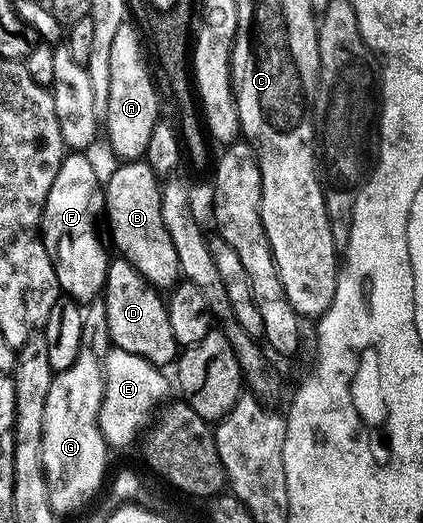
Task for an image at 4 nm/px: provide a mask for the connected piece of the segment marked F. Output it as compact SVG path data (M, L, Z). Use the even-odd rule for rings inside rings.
M71 151L64 156L61 167L57 171L57 179L53 179L53 187L49 187L49 195L45 199L41 226L43 242L51 256L60 290L76 303L90 303L103 292L109 260L107 249L99 238L99 221L101 225L101 214L105 209L103 191L104 186L97 181L96 173L93 172L92 164L86 159L85 153Z

